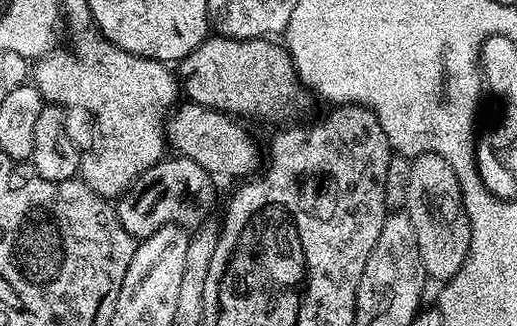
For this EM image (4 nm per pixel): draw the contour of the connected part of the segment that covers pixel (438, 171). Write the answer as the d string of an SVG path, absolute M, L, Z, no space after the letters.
M434 151L412 156L404 210L411 217L411 225L415 225L415 241L419 241L419 257L425 266L426 276L430 280L438 279L438 281L455 277L455 273L459 273L469 252L471 225L469 215L465 212L459 177L455 177L455 169L451 169L451 165L447 165L447 161L443 161L443 157L439 157Z

